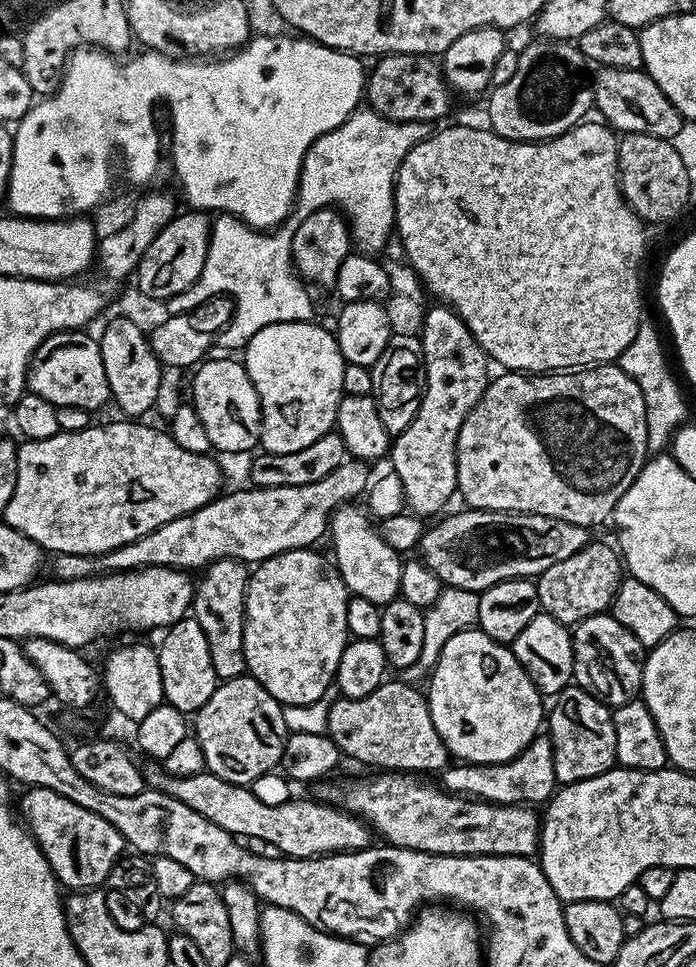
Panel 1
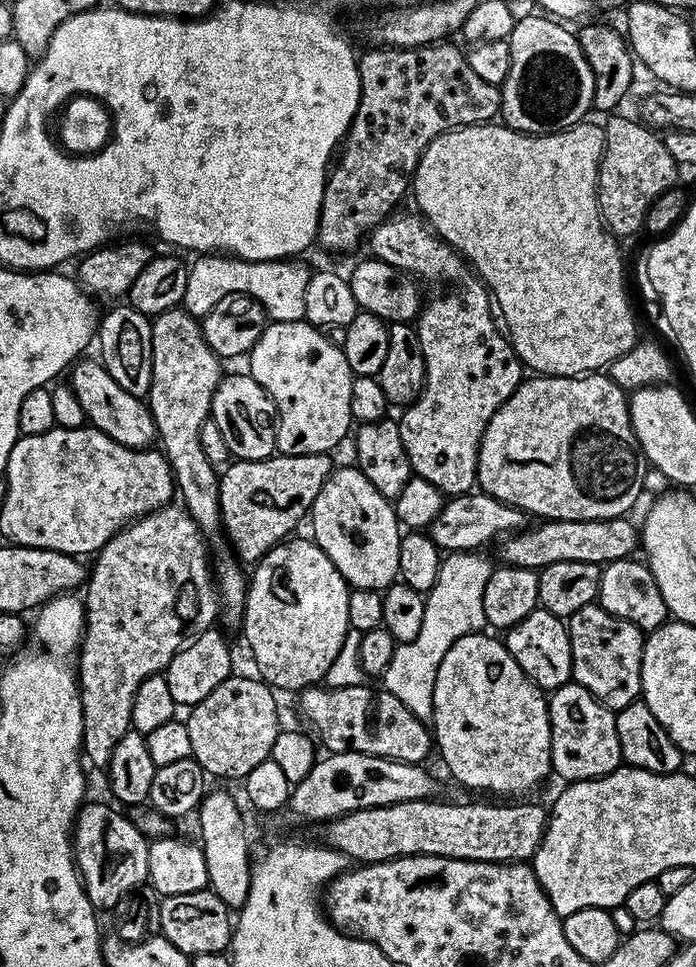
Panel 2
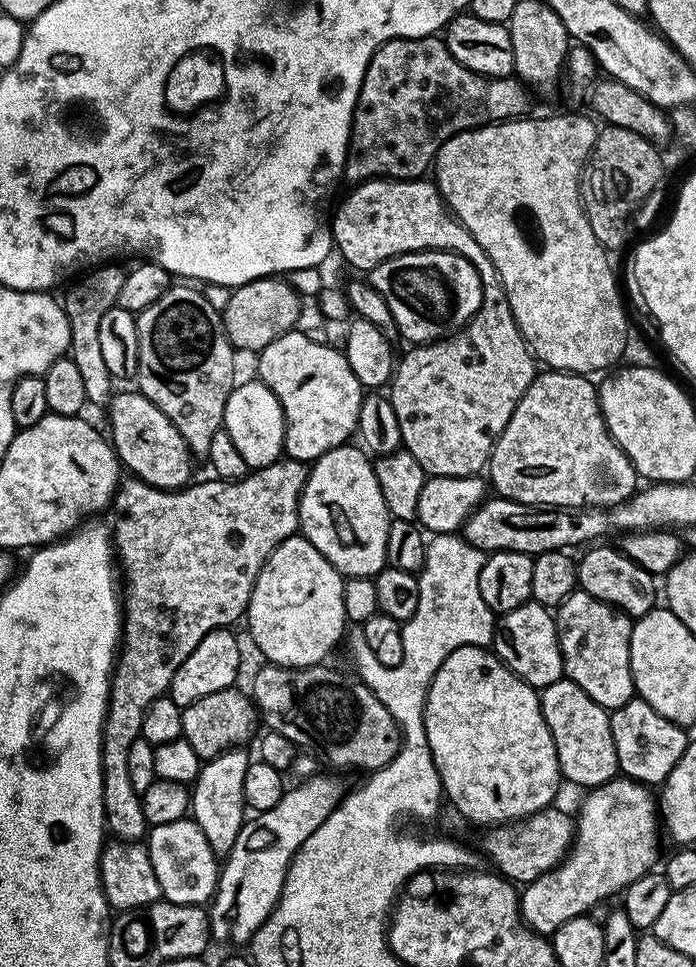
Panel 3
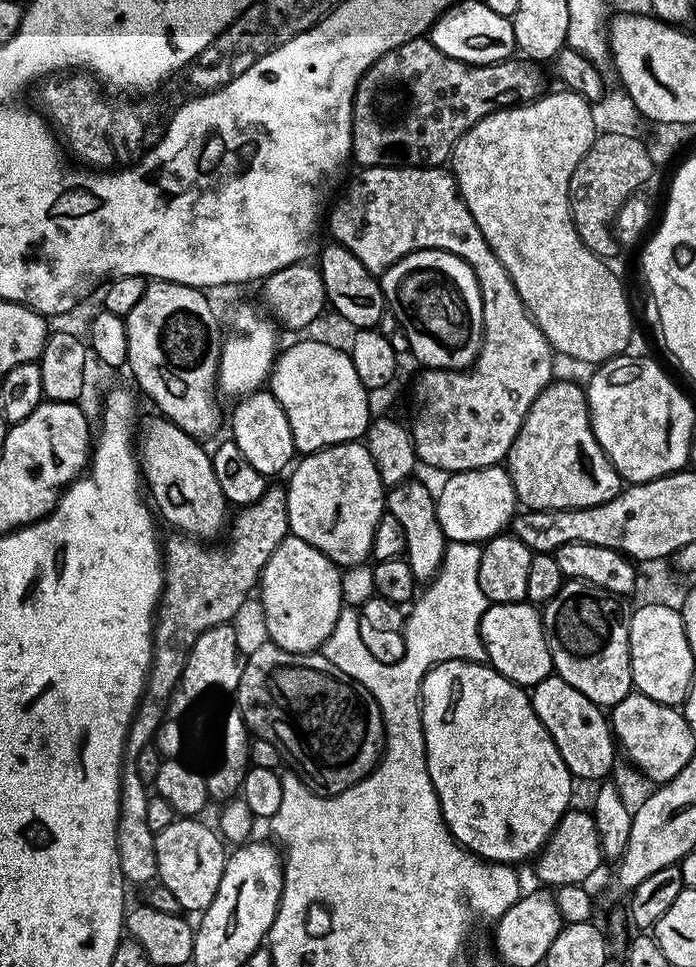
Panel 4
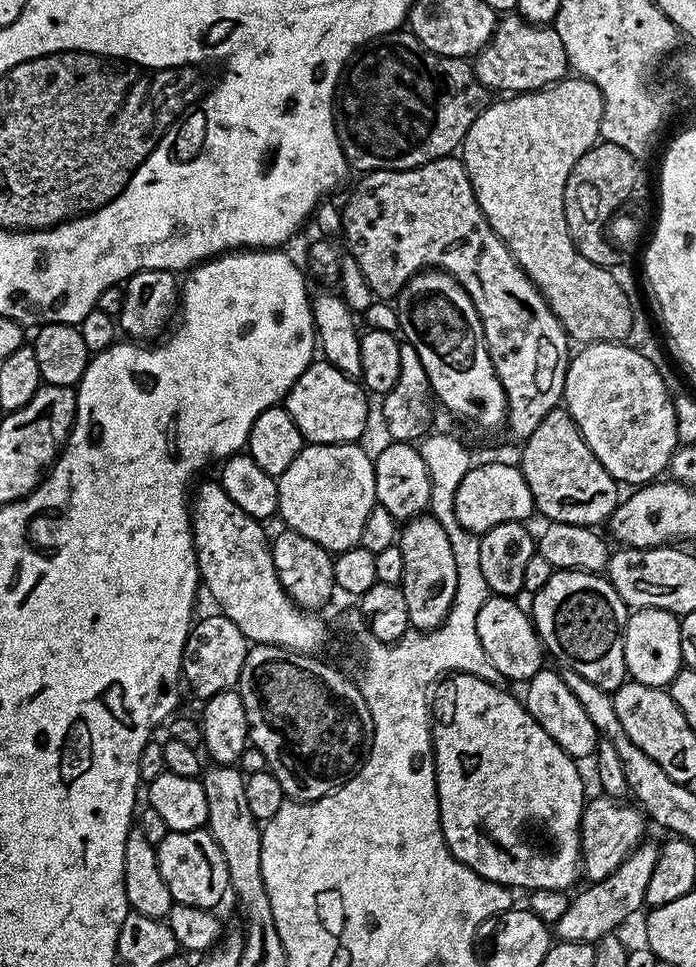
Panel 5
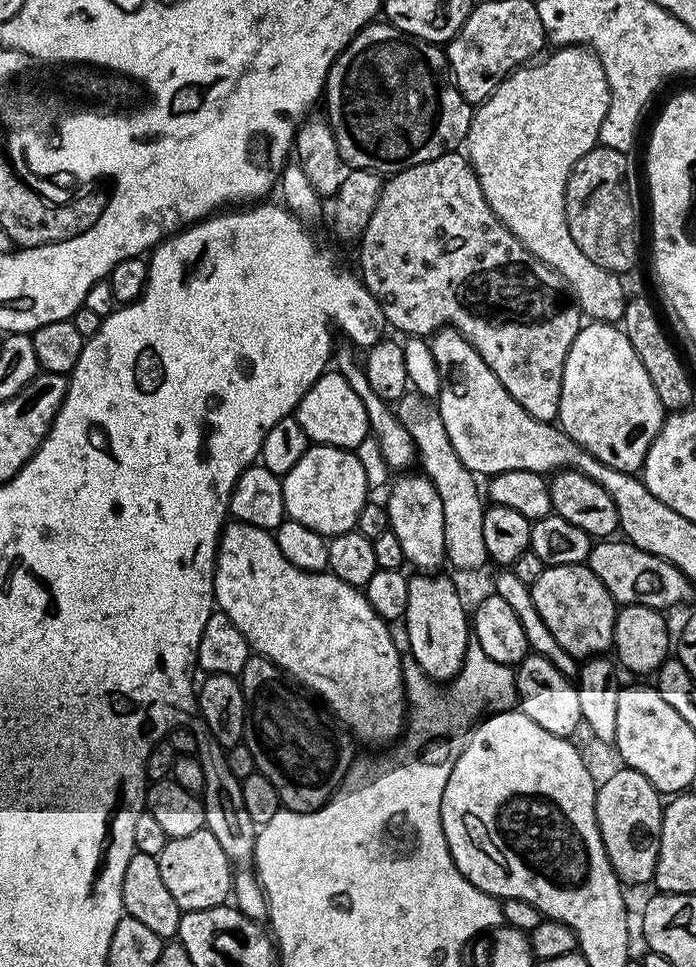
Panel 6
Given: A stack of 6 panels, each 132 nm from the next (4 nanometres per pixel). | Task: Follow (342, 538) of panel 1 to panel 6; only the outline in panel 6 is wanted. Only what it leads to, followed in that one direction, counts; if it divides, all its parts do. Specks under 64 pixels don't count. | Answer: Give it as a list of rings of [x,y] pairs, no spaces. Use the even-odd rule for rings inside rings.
[[[312,444],[298,458],[298,466],[290,470],[282,479],[284,481],[284,510],[287,519],[302,522],[302,526],[310,526],[318,534],[326,538],[346,534],[353,531],[358,522],[358,514],[362,514],[362,506],[369,503],[368,472],[362,461],[356,457],[355,451],[346,448],[335,448],[329,444]]]

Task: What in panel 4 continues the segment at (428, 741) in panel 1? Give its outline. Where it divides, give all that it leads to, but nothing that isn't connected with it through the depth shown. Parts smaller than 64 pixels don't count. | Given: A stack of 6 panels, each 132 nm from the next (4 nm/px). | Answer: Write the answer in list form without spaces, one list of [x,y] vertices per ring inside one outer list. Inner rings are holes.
[[[263,642],[244,660],[242,678],[234,693],[235,707],[244,715],[249,733],[279,744],[283,755],[297,764],[299,775],[321,796],[337,796],[364,779],[376,767],[384,746],[384,720],[378,702],[354,678],[342,674],[319,651],[291,652]]]

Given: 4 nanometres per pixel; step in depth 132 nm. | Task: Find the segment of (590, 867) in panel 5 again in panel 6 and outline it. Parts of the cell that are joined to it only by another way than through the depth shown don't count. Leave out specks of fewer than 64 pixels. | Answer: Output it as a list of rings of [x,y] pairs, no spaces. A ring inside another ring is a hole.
[[[623,766],[617,768],[617,772],[610,773],[604,781],[600,780],[596,789],[596,821],[598,830],[602,834],[602,846],[606,846],[610,866],[620,879],[621,885],[652,882],[658,866],[658,850],[664,817],[662,794],[645,776],[638,774],[638,770]]]

